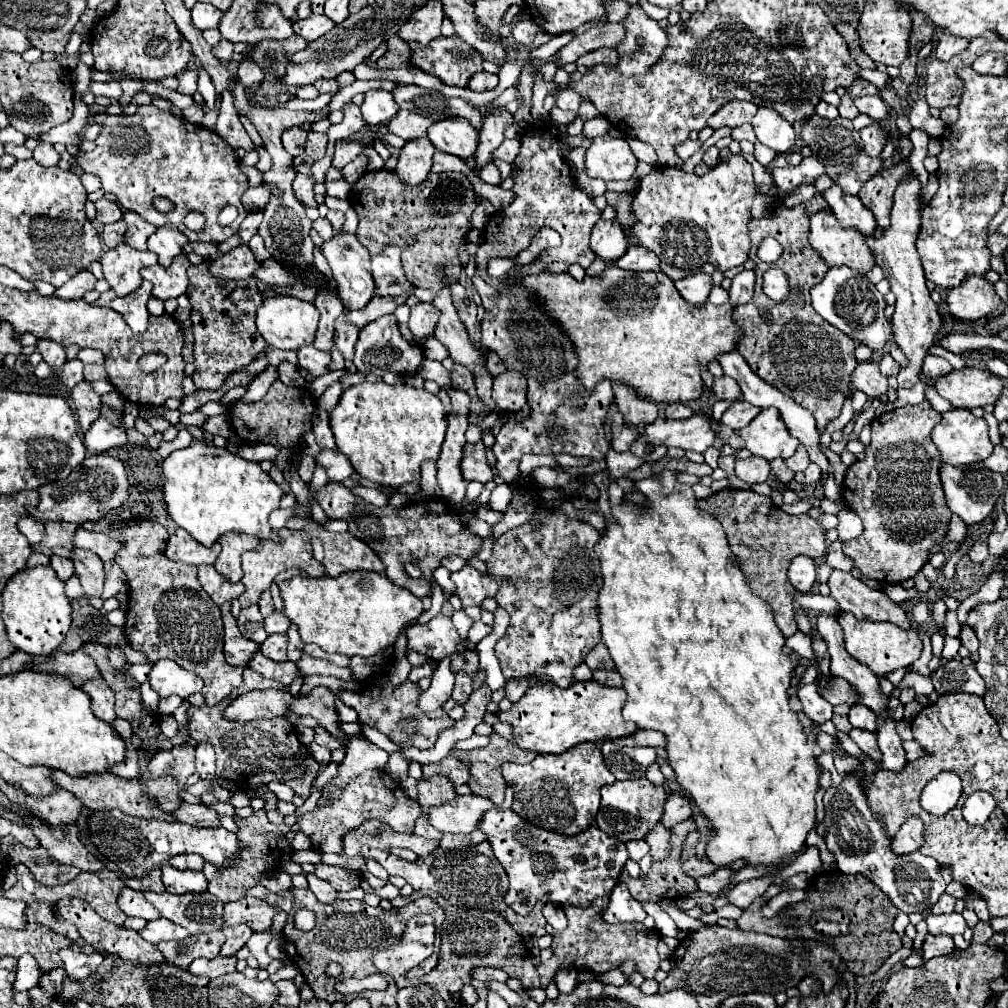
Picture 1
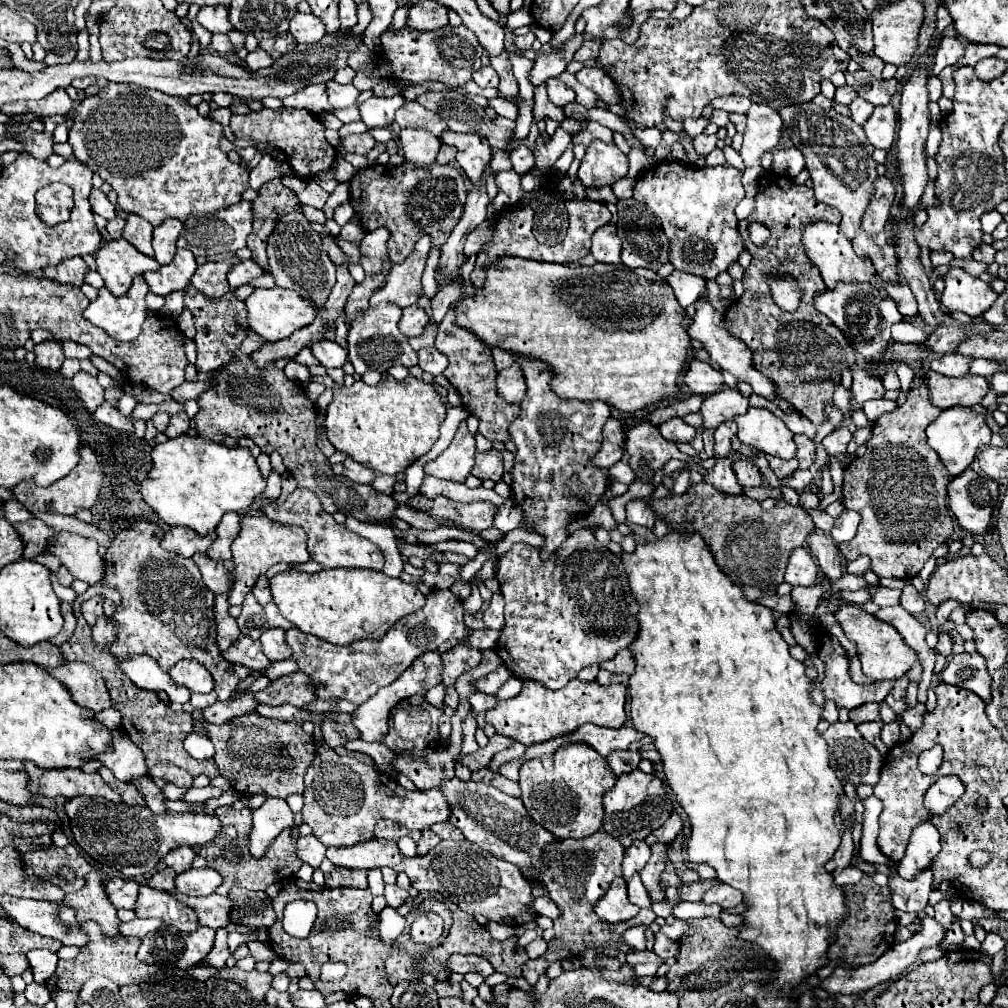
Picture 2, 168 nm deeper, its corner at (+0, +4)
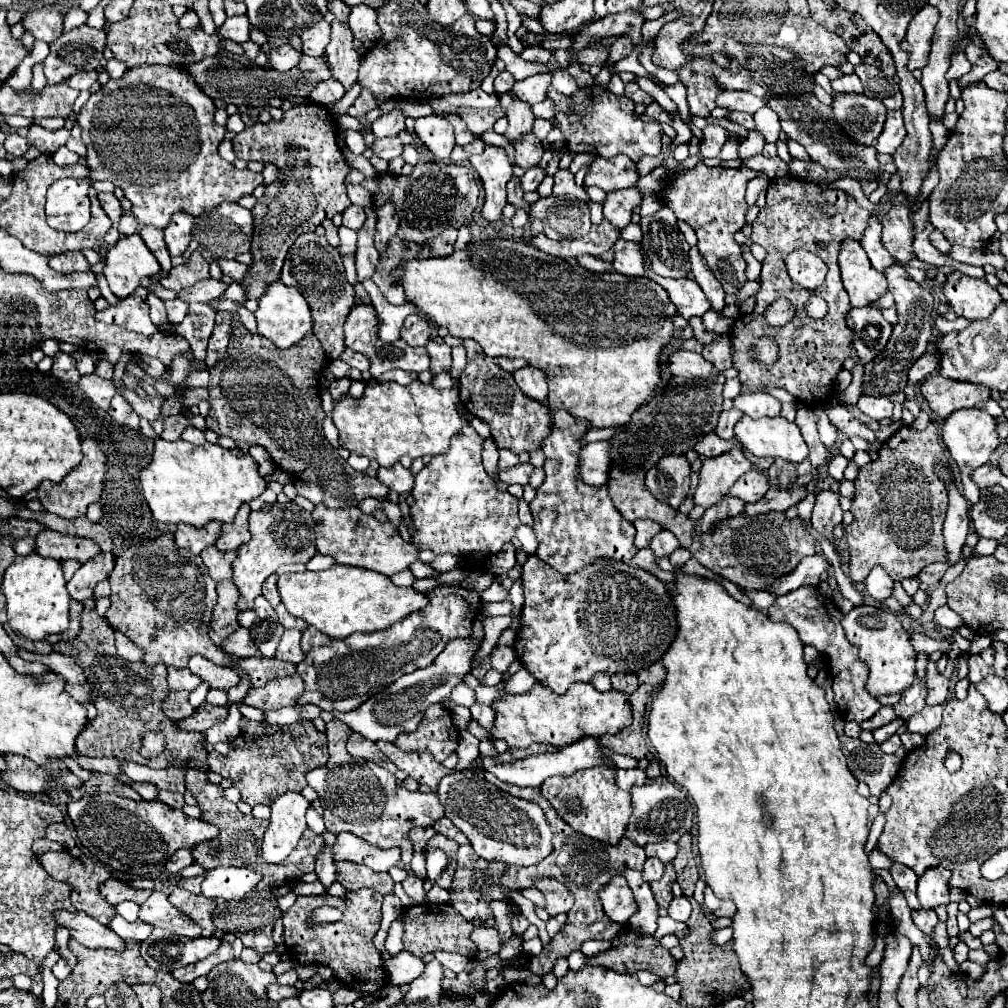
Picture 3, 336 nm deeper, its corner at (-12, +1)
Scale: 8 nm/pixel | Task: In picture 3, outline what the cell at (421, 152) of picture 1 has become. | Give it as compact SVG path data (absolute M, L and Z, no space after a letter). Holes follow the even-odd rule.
M429 114L425 118L415 120L415 134L425 142L425 146L435 154L439 162L447 162L449 154L455 146L453 126L447 118L439 114Z

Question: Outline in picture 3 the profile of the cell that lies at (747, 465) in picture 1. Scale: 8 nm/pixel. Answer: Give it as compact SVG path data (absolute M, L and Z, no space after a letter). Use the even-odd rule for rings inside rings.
M753 470L753 472L747 472L745 476L741 476L741 480L737 480L737 484L729 490L727 496L741 498L743 502L757 502L765 496L767 490L769 490L767 476Z

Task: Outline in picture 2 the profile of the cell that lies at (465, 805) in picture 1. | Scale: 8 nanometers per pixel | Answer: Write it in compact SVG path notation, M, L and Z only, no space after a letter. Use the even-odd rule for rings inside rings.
M325 743L317 749L315 761L305 773L303 797L303 823L313 829L313 835L325 847L353 847L369 841L379 819L391 819L409 831L423 831L435 823L447 823L451 817L451 805L441 789L409 791L377 767L351 757L339 757Z

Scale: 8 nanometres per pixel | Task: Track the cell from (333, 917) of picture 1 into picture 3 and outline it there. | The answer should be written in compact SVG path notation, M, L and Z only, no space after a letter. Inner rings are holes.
M363 888L361 892L347 892L345 902L341 898L333 898L329 894L299 896L297 902L283 916L283 926L285 926L283 938L285 938L285 948L287 948L289 958L297 960L299 964L327 964L335 972L335 978L339 978L345 986L357 990L359 994L373 994L373 992L381 990L381 986L387 984L387 978L385 978L385 968L383 968L381 954L373 946L373 936L379 930L379 922L381 922L381 902L383 902L383 896L379 892L373 892L373 890L367 890L367 888ZM321 906L339 908L343 912L343 920L339 920L339 922L319 922L319 924L309 926L307 918L311 916L311 912L315 908L321 908Z

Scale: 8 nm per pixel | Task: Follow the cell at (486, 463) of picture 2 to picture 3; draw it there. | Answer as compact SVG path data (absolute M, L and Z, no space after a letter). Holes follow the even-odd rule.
M519 464L515 468L509 468L509 470L503 470L499 474L499 480L505 482L505 484L529 484L529 476L533 472L533 466L531 464Z

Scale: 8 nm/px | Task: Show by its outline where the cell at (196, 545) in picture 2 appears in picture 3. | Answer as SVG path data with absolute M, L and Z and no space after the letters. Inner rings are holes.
M211 520L201 528L179 522L177 530L175 530L175 544L179 548L191 550L193 554L199 554L205 546L215 544L219 534L221 534L221 522L219 520Z

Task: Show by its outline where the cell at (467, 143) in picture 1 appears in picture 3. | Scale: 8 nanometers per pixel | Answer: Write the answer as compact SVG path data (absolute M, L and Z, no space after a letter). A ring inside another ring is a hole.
M485 146L485 152L471 158L471 164L479 172L485 190L485 204L481 208L481 216L485 220L501 220L503 208L507 204L505 186L513 176L513 166L507 160L507 154L501 148Z

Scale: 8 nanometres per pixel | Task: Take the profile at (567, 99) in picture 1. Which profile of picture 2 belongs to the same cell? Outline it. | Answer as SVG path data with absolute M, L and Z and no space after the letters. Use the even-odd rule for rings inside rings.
M547 79L547 93L549 93L549 101L555 103L557 107L563 107L565 103L575 101L575 91L571 87L567 87L565 83L561 83L559 79Z

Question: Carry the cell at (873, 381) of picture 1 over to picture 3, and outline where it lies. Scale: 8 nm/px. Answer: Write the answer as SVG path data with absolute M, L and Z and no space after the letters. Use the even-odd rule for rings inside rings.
M861 396L857 408L869 418L881 422L893 414L893 402L885 396Z

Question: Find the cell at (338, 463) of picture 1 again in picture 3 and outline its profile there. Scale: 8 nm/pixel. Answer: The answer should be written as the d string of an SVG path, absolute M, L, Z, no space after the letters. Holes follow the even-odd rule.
M401 462L393 464L391 468L379 468L379 476L377 476L387 488L397 490L397 494L405 494L411 492L413 488L413 474L411 470L407 470Z

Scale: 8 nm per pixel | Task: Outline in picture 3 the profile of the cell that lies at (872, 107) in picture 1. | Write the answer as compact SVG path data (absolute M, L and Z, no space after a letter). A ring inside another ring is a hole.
M833 92L831 110L841 132L853 138L857 144L875 146L883 124L887 108L881 100L869 98L865 94L841 94Z

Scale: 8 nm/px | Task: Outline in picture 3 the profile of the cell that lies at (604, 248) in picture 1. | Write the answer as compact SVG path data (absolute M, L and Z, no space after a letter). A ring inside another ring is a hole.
M619 238L613 248L615 248L613 266L615 266L615 270L619 274L625 274L625 276L645 276L639 244L627 242L627 240Z

